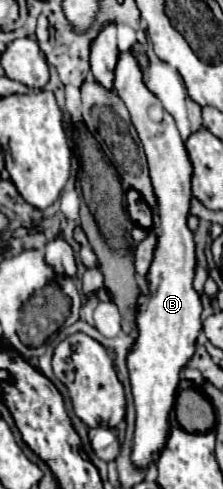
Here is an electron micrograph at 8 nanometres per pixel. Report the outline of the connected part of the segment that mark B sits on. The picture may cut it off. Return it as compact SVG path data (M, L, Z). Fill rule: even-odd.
M123 52L115 70L115 90L129 108L131 122L143 144L153 194L157 196L159 234L153 262L147 272L147 292L137 300L137 338L127 354L127 370L135 400L135 432L131 462L135 468L147 468L153 454L161 452L169 438L169 412L175 404L179 374L195 354L195 342L201 332L201 296L193 288L195 278L195 240L187 226L191 200L191 160L179 136L175 120L165 112L159 98L143 84L141 70L131 52ZM165 112L165 114L163 114Z

